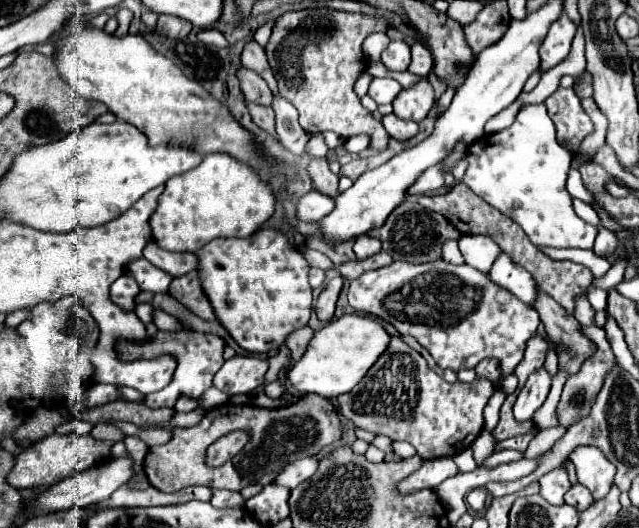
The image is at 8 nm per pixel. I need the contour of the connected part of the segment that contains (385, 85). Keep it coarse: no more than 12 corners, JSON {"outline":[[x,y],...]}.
{"outline":[[375,77],[367,95],[375,103],[391,103],[401,85],[389,77]]}

